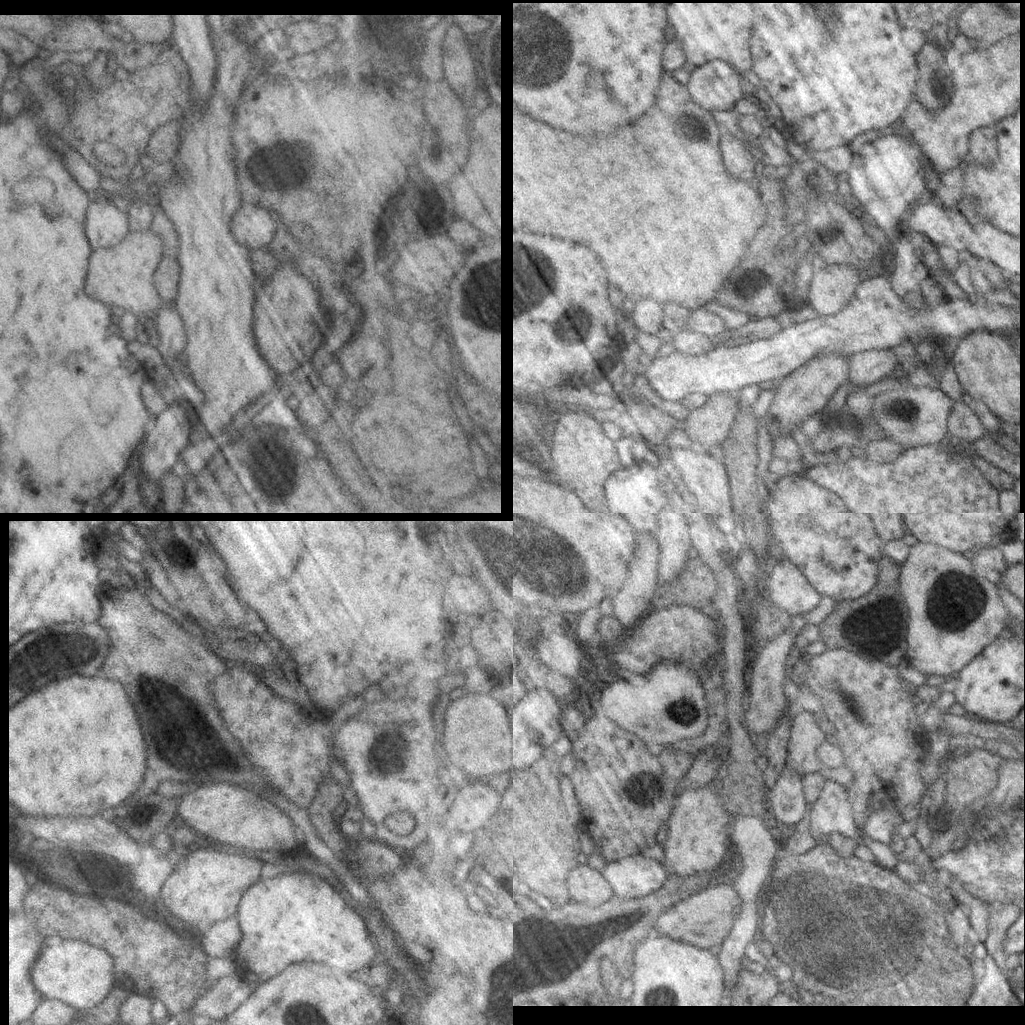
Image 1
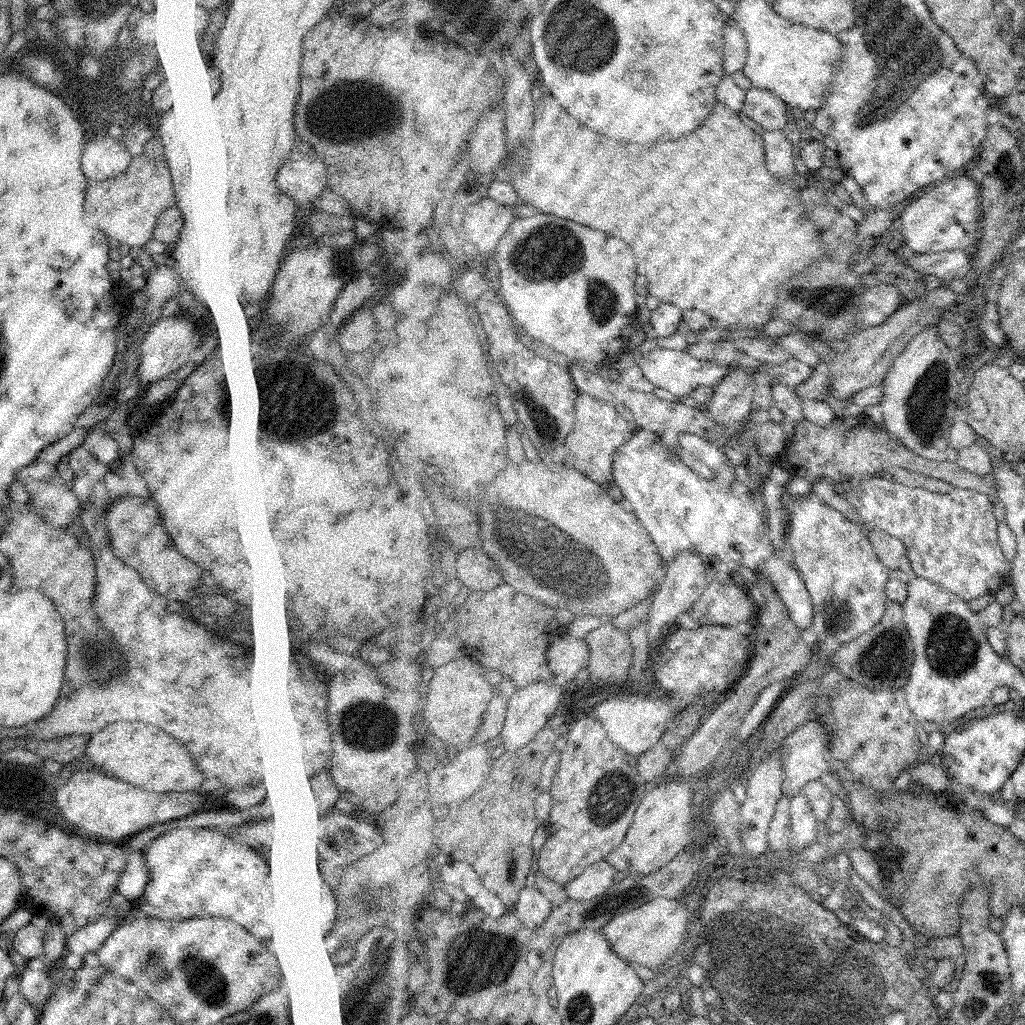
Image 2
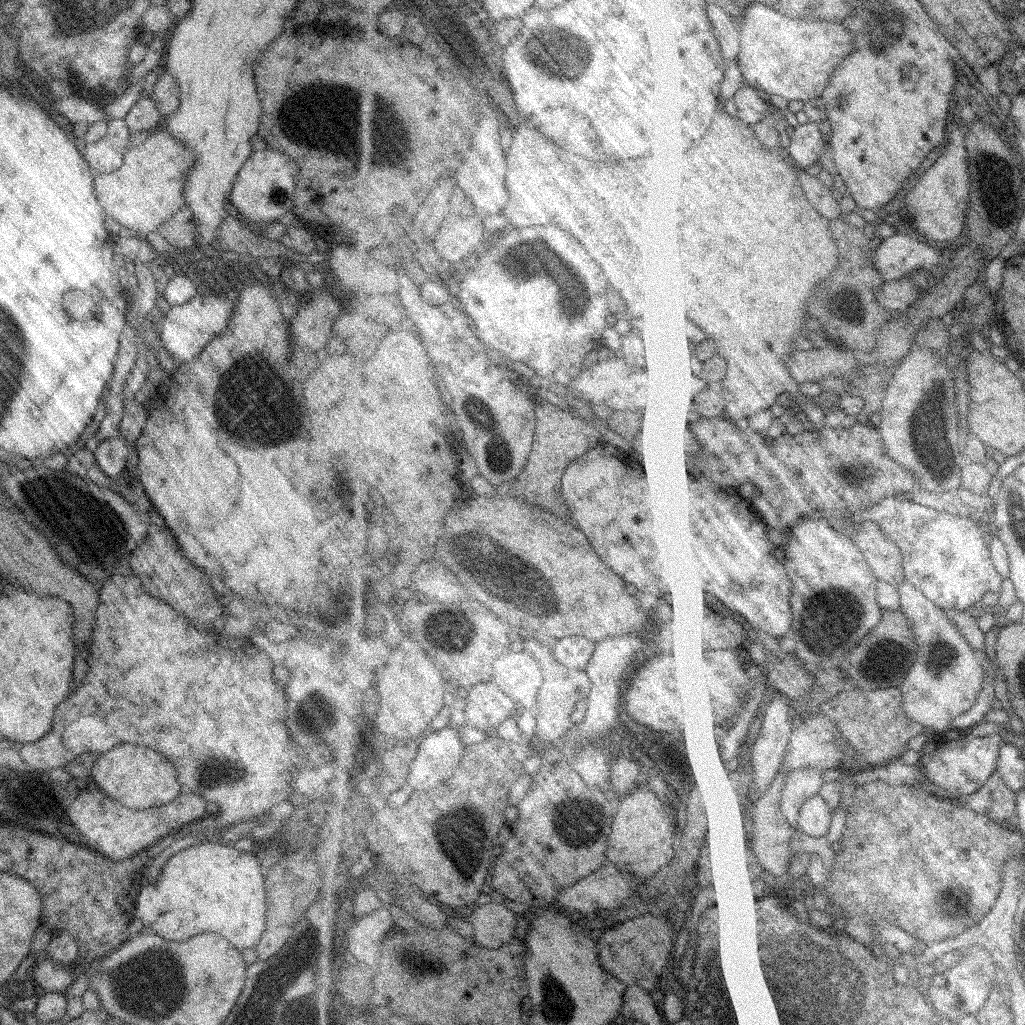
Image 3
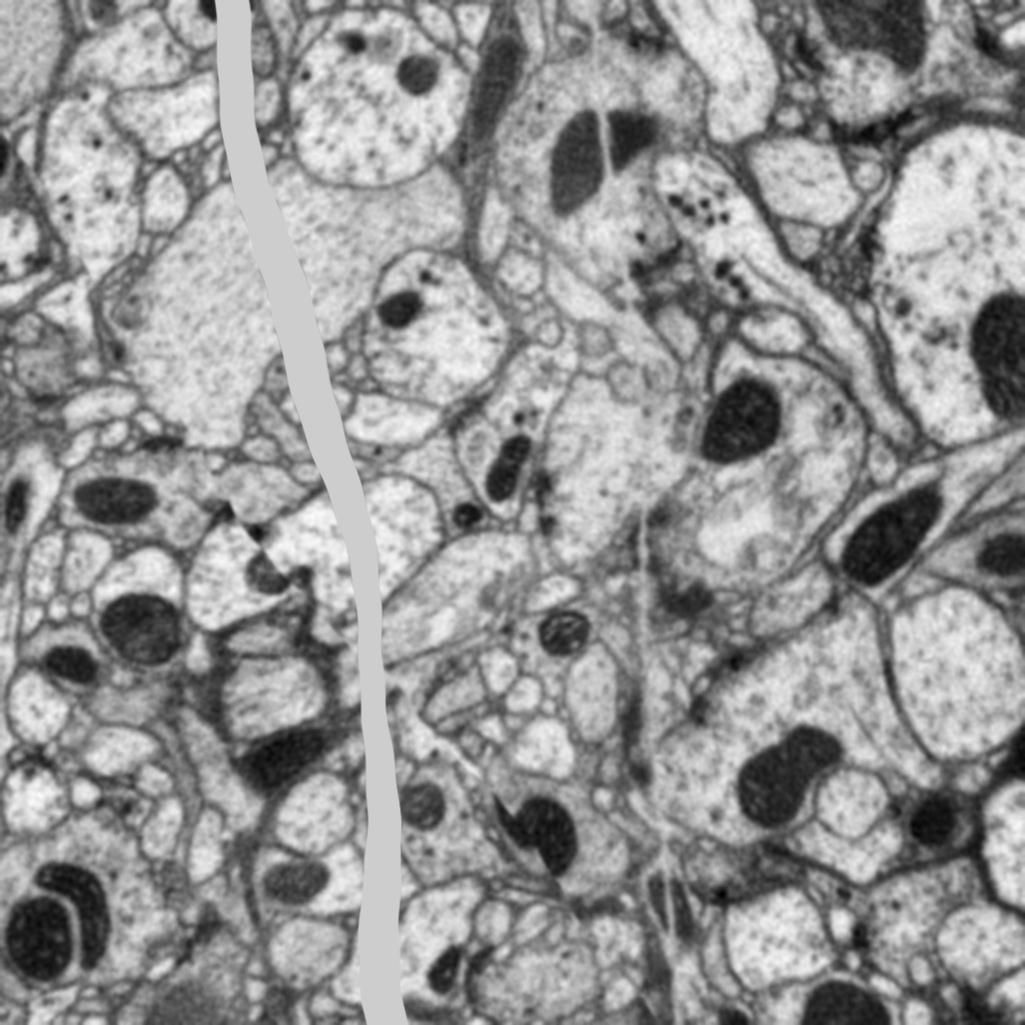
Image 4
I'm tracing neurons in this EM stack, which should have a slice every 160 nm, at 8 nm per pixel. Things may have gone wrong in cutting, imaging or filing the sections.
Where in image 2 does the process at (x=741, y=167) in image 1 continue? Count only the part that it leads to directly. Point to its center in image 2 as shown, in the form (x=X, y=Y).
(x=778, y=147)

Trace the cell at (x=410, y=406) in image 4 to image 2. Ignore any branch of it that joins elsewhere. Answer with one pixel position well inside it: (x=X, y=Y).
(x=678, y=372)

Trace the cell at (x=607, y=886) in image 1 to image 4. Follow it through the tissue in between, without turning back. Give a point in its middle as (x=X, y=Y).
(x=493, y=917)

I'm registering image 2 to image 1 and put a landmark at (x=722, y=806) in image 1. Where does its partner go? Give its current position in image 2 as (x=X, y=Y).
(x=676, y=820)

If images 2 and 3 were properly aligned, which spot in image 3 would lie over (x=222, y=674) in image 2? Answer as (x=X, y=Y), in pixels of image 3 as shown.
(x=216, y=675)

